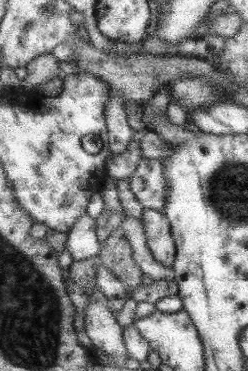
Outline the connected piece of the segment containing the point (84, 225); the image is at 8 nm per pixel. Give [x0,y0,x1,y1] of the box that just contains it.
[66,213,102,261]

